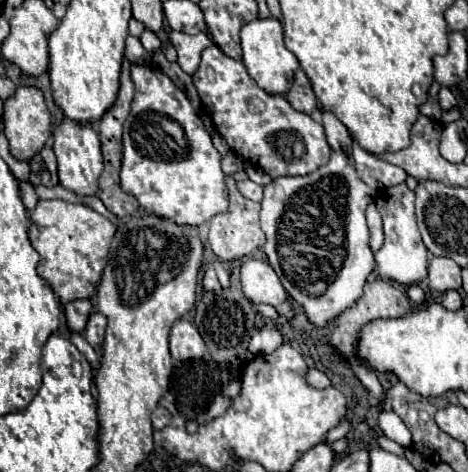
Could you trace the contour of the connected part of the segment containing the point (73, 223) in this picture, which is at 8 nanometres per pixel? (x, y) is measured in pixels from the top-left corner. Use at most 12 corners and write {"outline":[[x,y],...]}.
{"outline":[[37,202],[29,240],[59,304],[93,298],[117,228]]}

